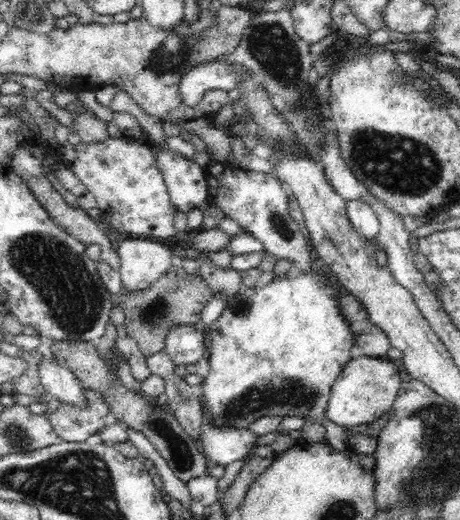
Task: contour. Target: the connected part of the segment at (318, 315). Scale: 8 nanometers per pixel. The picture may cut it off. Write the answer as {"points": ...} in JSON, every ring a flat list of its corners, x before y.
{"points":[[316,272,312,274,298,276,298,278,290,278,290,276,282,276,282,278,276,278,272,280,270,284,262,286,262,288,243,288,235,294,234,297,230,298,226,302,226,306,222,315,218,320,212,322,209,326,209,335,211,338,211,347,209,351,209,374,204,377,201,388,198,390,203,416,207,420,211,420,213,424,223,424,228,428,244,428,248,429,250,422,254,422,256,418,268,415,278,416,300,416,307,418,312,422,322,423,326,427,326,442,335,448,337,452,346,452,348,454,350,450,350,444,347,436,347,427,338,426,327,417,327,402,329,401,329,395,336,381,336,376,340,374,340,370,346,366,346,363,351,359,350,350,356,350,354,347,354,330,352,326,354,324,348,323,342,313,340,313,340,307,336,304,336,296,338,292,334,288,328,286,328,280]]}

